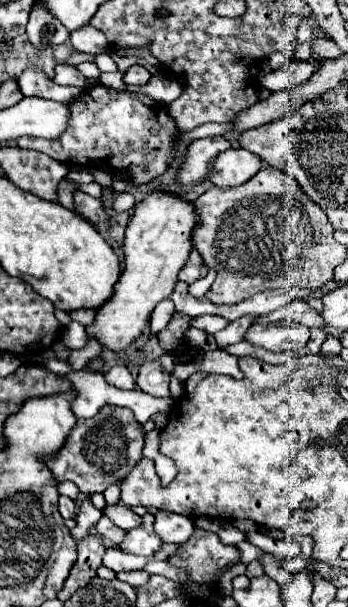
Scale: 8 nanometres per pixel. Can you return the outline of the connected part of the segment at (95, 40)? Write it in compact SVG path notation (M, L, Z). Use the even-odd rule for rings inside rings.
M90 25L86 29L80 29L78 33L70 33L70 41L76 51L84 51L84 53L92 53L92 55L106 53L110 47L106 37Z

